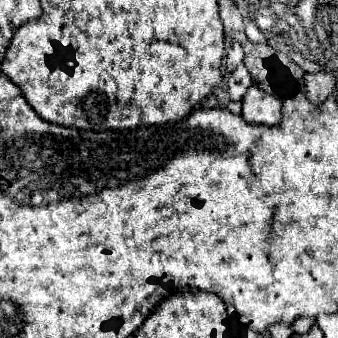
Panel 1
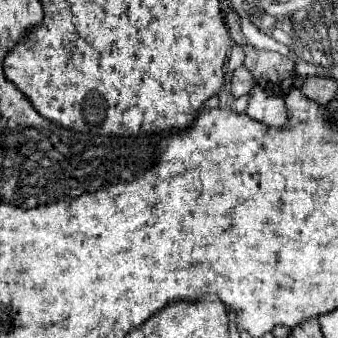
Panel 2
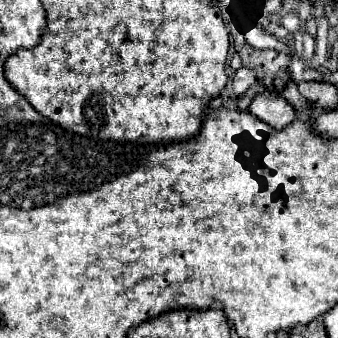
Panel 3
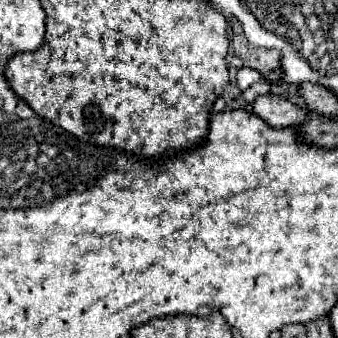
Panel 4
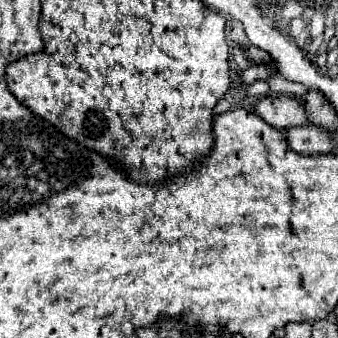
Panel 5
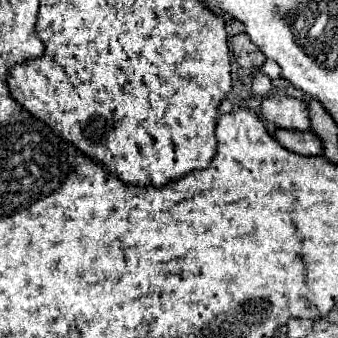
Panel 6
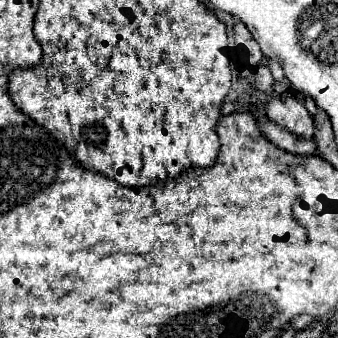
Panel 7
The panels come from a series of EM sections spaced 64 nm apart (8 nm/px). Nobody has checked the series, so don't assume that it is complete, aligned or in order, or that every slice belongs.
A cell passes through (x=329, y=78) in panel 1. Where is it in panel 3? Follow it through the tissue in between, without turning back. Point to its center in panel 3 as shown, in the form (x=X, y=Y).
(x=320, y=94)

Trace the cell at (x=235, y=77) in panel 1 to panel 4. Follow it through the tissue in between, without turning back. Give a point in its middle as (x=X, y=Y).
(x=246, y=77)

